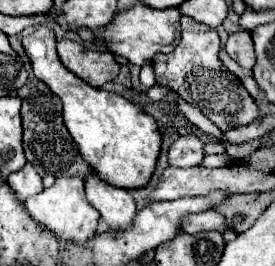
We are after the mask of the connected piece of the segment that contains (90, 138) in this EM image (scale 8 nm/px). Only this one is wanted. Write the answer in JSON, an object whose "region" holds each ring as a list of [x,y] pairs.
{"region":[[[40,26],[36,32],[26,36],[22,44],[30,58],[34,76],[48,84],[48,88],[56,92],[56,96],[60,96],[68,132],[80,146],[80,154],[84,154],[88,166],[102,180],[114,186],[126,190],[144,188],[154,174],[162,148],[162,136],[156,120],[126,98],[112,92],[96,90],[80,80],[76,74],[72,74],[68,68],[64,68],[56,52],[56,36],[50,28]]]}

